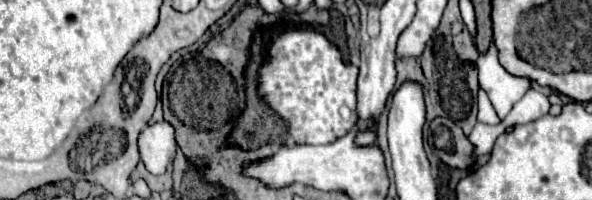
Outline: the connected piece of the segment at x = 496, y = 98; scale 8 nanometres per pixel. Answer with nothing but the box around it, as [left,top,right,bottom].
[478,45,530,119]

